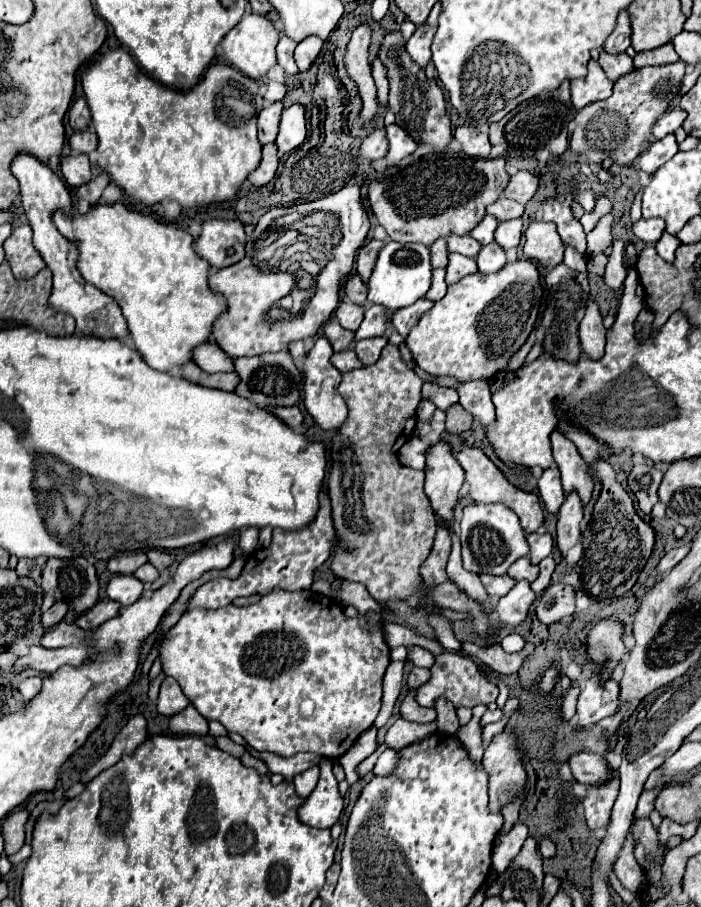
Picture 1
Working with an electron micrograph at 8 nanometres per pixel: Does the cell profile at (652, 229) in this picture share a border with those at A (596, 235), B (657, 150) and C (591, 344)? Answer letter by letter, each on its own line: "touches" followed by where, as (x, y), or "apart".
A: apart
B: apart
C: apart

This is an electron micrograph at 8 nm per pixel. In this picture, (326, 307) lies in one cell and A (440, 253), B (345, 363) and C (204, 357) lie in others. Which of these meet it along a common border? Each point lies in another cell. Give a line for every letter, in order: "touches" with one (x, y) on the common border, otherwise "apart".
A: apart
B: apart
C: touches (222, 349)

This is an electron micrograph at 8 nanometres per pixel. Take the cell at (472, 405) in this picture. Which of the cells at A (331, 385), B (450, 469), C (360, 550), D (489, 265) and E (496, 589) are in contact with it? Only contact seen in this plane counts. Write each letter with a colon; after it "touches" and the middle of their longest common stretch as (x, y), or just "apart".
A: apart
B: apart
C: touches (418, 375)
D: apart
E: apart

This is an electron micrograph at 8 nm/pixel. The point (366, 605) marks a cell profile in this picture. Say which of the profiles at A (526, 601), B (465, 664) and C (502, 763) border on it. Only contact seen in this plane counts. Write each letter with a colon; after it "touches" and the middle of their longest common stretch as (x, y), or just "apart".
A: apart
B: apart
C: apart

